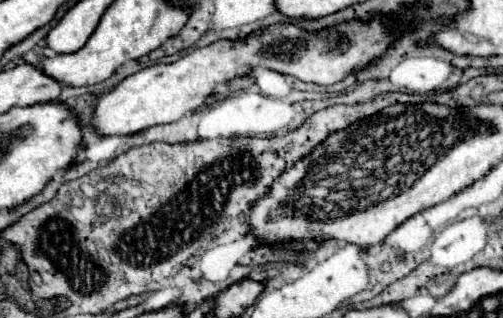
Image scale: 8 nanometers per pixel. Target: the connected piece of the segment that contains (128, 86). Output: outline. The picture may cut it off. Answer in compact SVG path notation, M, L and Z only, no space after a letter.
M377 16L367 24L351 20L319 32L305 32L293 24L273 24L261 32L253 32L247 40L217 40L211 46L189 52L173 64L143 68L121 80L113 90L97 98L91 126L99 136L121 136L137 134L157 124L177 122L187 112L197 110L215 86L247 76L257 66L291 74L303 82L335 84L347 74L365 68L375 56L381 56L395 36L397 32L391 32L387 20Z

